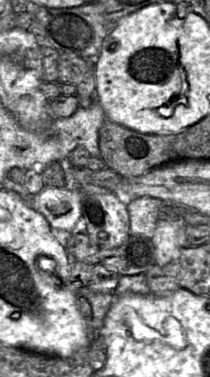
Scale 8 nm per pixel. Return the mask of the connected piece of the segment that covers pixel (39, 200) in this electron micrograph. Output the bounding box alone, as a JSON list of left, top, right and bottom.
[31,186,80,233]

